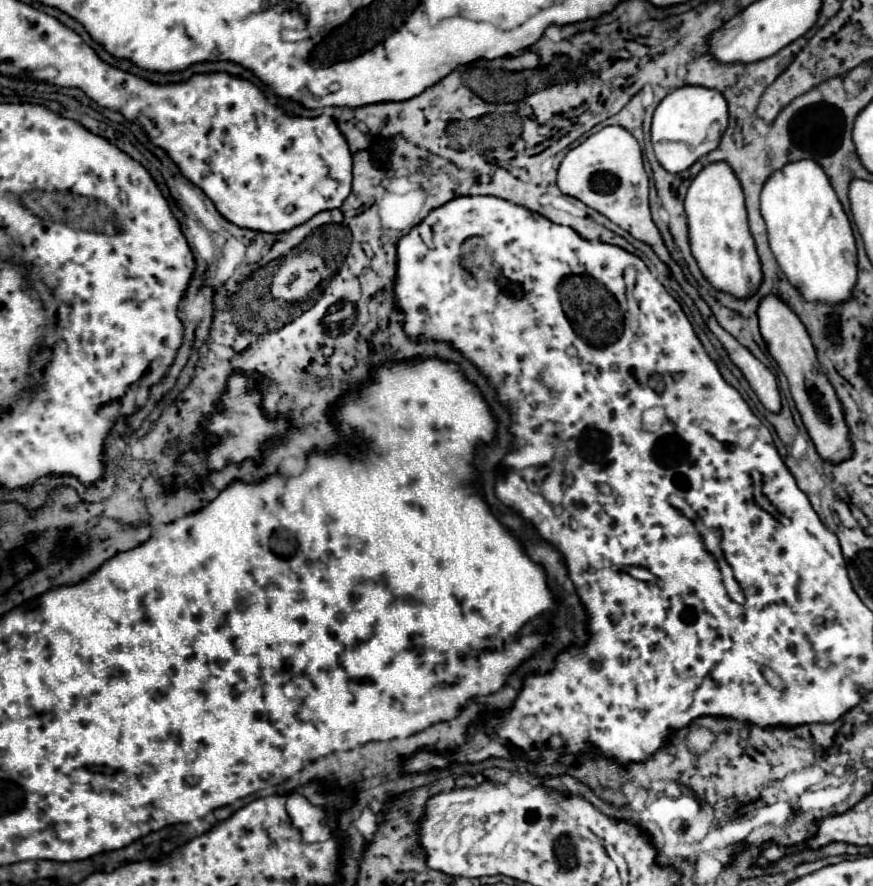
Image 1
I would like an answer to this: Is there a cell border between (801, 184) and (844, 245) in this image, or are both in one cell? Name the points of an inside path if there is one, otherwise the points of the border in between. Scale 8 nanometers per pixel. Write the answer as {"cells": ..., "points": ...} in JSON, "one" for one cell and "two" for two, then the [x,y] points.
{"cells":"one","points":[[835,207],[840,223]]}

